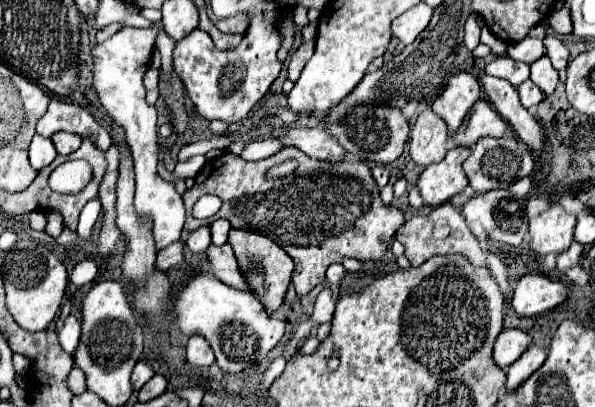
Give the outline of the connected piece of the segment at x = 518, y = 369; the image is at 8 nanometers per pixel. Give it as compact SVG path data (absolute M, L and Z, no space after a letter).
M532 344L512 366L508 366L508 380L506 380L508 390L518 388L518 384L522 380L526 380L534 370L538 370L544 364L546 356L548 356L546 348L540 348L540 346Z

